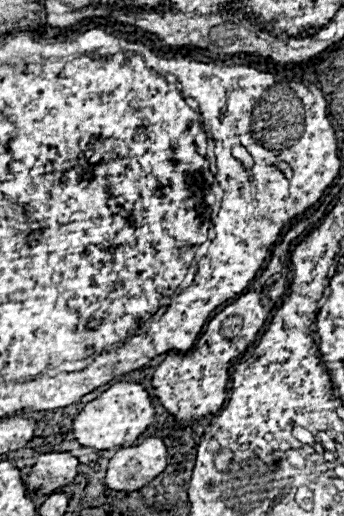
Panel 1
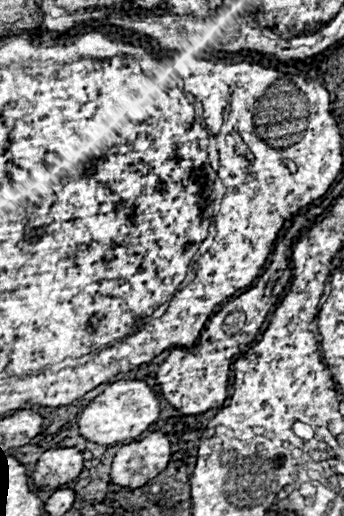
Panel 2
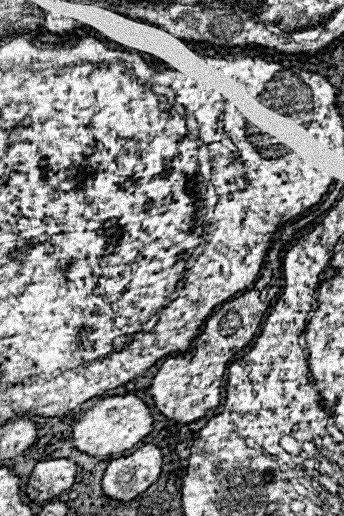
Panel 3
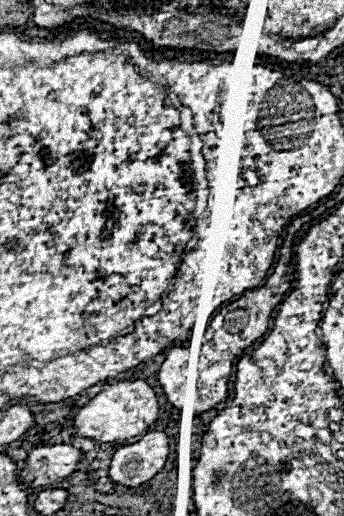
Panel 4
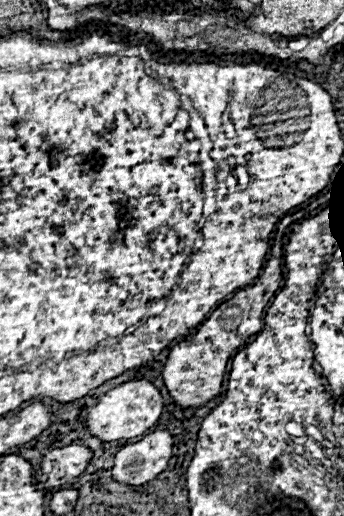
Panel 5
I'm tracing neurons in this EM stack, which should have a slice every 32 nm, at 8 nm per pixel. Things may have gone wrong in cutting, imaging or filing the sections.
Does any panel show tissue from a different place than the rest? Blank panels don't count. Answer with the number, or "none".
none

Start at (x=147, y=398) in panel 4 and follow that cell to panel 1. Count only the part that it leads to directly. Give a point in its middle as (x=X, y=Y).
(x=122, y=412)

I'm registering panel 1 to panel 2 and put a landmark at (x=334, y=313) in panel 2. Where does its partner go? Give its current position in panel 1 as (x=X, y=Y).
(x=331, y=316)

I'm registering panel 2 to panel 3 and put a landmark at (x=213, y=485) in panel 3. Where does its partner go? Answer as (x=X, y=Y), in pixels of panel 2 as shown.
(x=222, y=473)

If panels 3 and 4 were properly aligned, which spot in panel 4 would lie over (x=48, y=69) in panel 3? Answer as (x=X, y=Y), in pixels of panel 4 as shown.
(x=39, y=63)

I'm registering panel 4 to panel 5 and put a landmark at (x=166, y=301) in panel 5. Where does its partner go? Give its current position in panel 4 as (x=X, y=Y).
(x=161, y=300)

